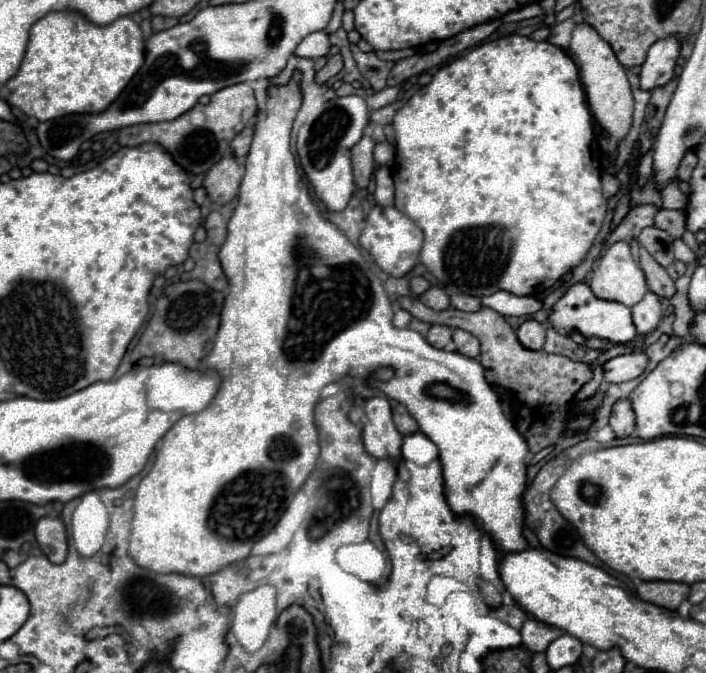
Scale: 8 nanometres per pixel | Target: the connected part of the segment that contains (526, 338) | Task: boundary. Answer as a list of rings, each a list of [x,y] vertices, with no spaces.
[[[528,319],[524,321],[520,327],[518,327],[518,339],[524,347],[528,349],[542,349],[544,345],[544,337],[546,337],[546,327],[534,319]]]

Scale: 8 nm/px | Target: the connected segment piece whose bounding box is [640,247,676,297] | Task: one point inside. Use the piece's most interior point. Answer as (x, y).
(658, 281)

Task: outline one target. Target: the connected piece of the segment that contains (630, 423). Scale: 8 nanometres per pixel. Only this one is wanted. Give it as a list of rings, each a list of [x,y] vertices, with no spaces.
[[[618,399],[610,413],[610,427],[614,429],[616,437],[628,437],[634,431],[634,409],[630,399]]]

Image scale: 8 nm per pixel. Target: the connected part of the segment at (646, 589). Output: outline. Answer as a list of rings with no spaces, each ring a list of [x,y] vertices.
[[[642,581],[638,585],[638,595],[654,603],[658,607],[666,607],[670,611],[676,611],[678,605],[688,597],[690,585],[686,583],[674,583],[674,581]]]

